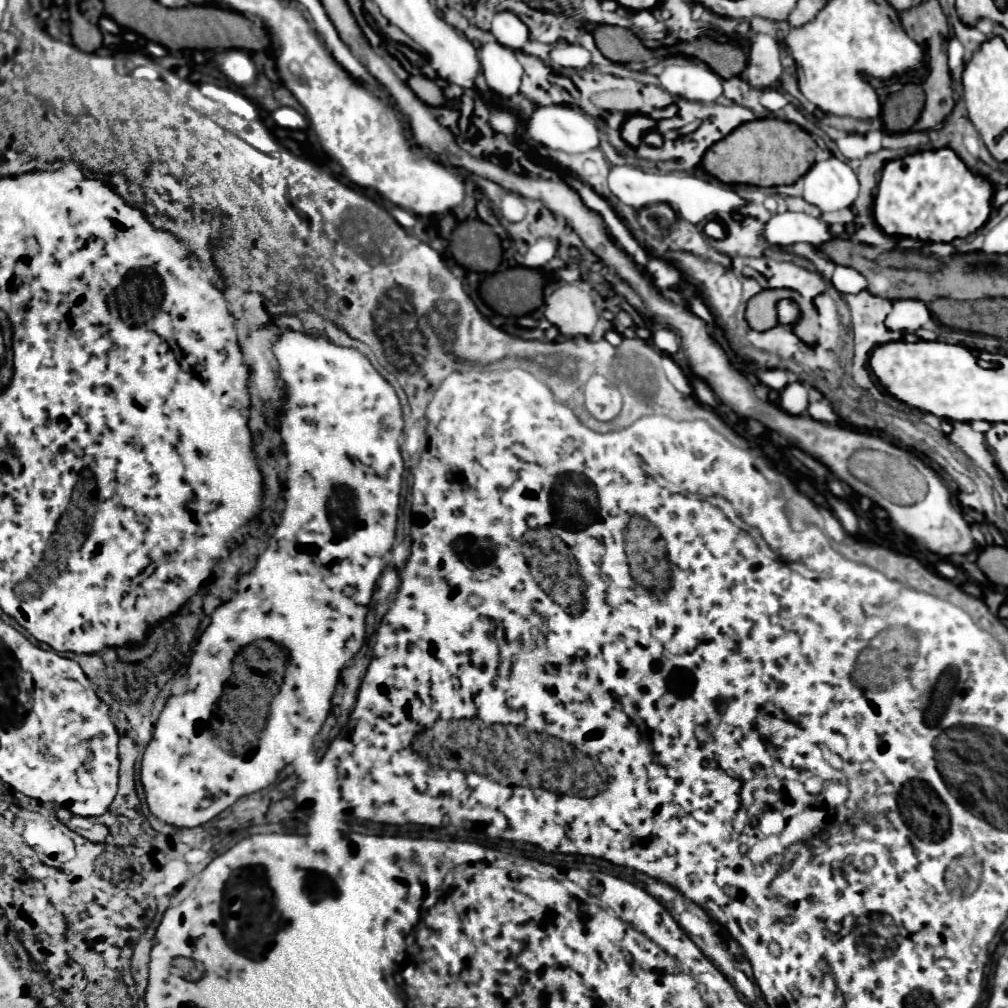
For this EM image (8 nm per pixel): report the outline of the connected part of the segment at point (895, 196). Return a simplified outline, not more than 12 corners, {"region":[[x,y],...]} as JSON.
{"region":[[950,146],[892,160],[874,220],[952,242],[980,230],[994,184]]}

